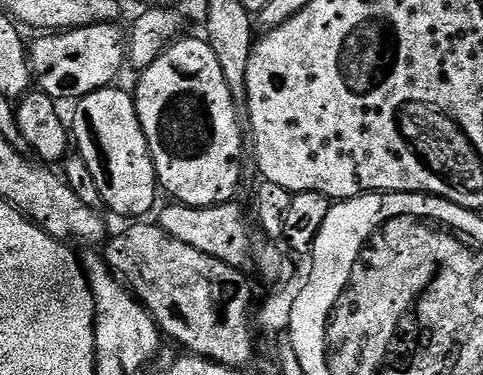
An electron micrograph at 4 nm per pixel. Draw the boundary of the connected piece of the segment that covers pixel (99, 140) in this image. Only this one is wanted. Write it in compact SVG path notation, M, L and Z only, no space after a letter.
M117 87L101 88L76 101L73 124L71 120L71 140L83 162L87 162L87 170L91 170L95 177L102 205L117 216L145 218L159 193L157 171L137 117L134 97Z

